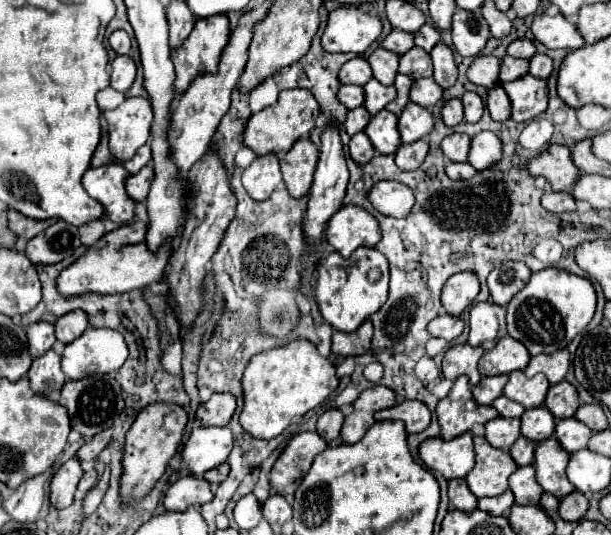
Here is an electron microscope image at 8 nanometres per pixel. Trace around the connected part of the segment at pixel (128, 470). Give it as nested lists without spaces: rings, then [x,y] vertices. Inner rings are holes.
[[[151,403],[147,405],[133,421],[127,441],[125,441],[125,457],[123,457],[123,479],[121,479],[121,495],[123,501],[135,503],[159,481],[169,459],[175,455],[183,429],[187,425],[187,411],[173,403]]]

